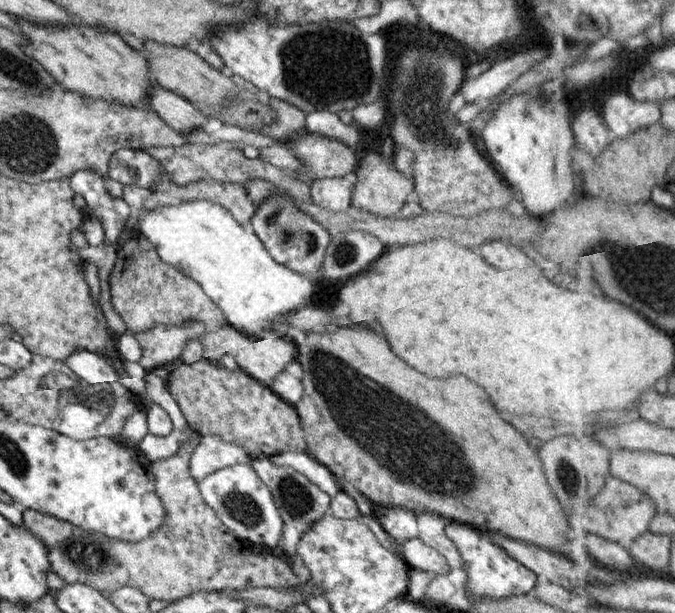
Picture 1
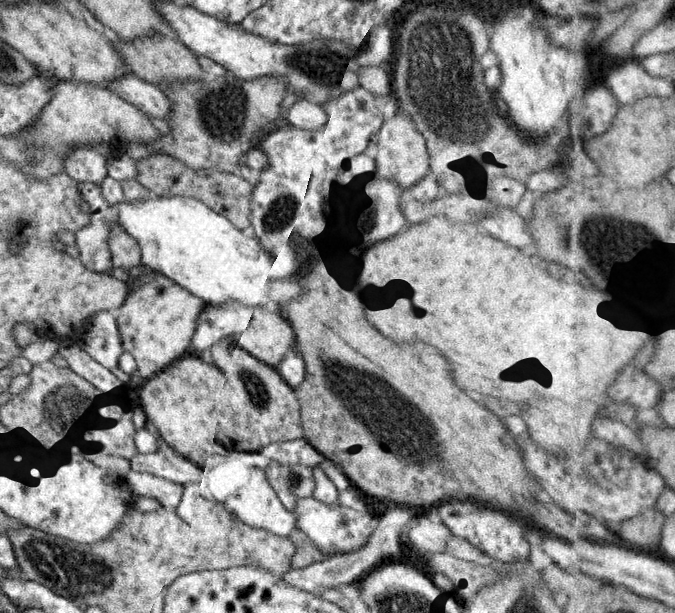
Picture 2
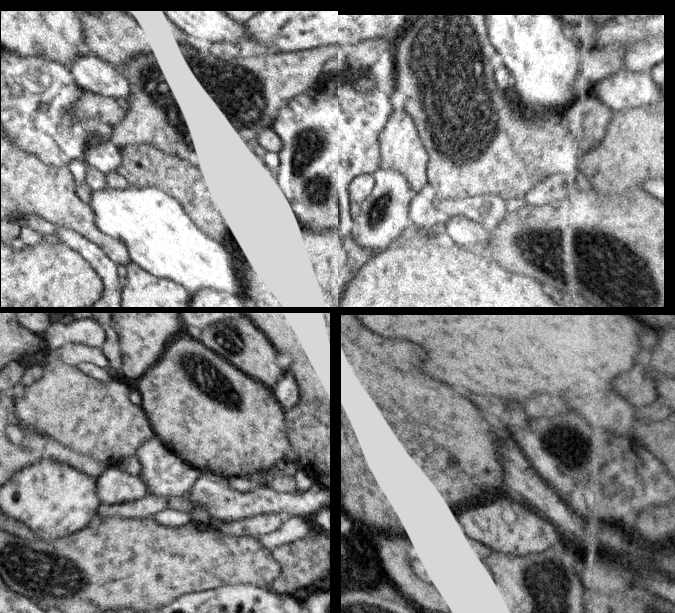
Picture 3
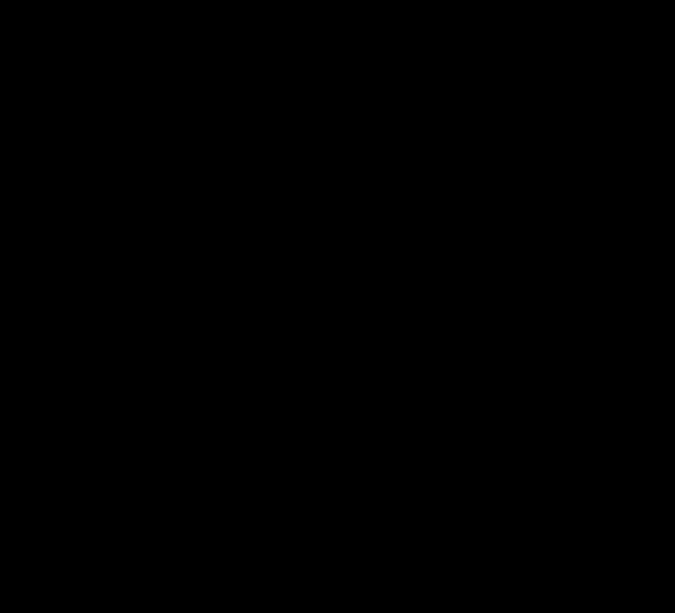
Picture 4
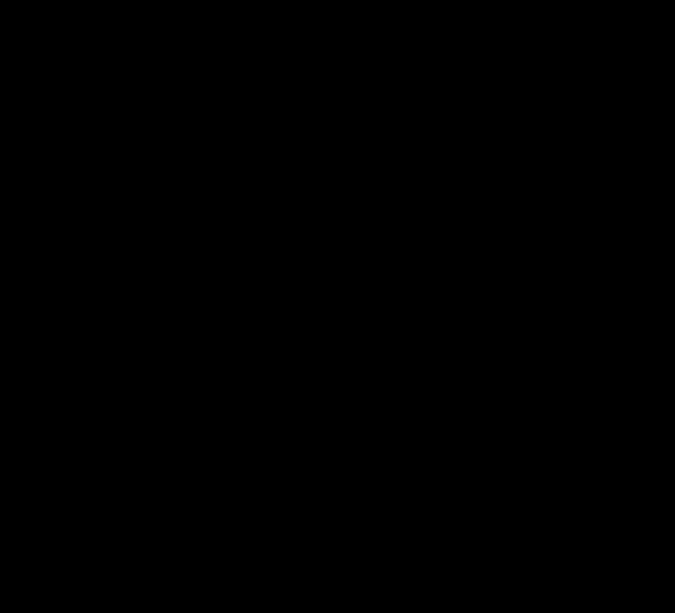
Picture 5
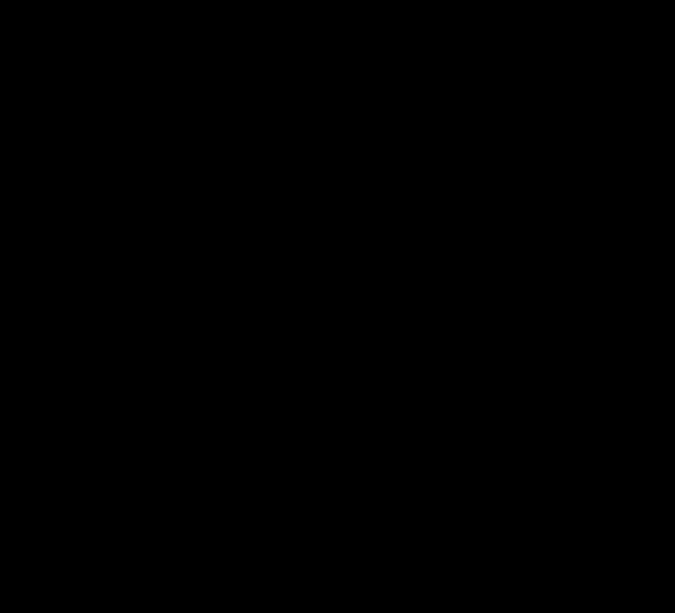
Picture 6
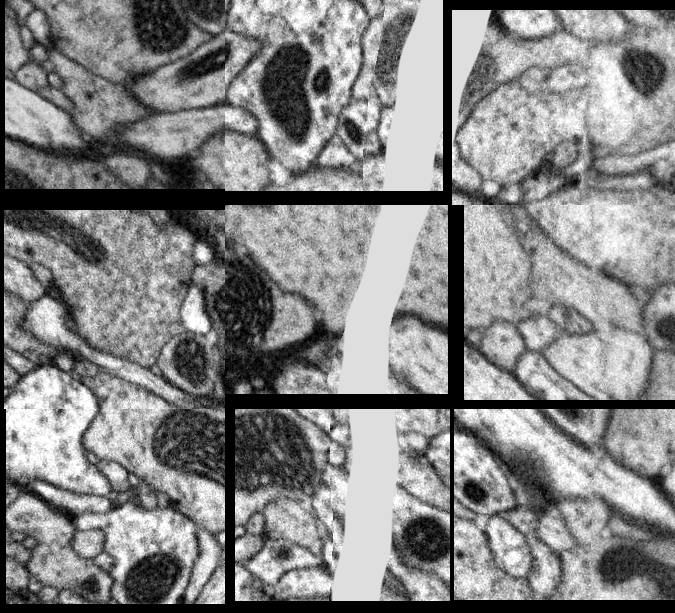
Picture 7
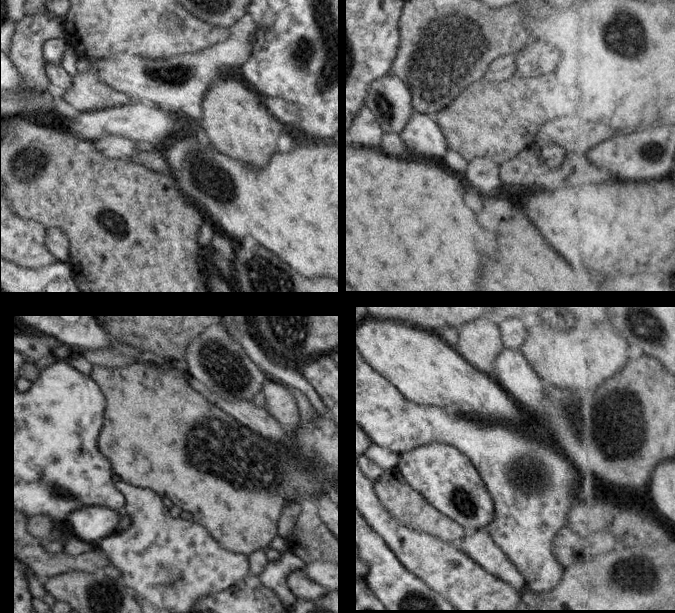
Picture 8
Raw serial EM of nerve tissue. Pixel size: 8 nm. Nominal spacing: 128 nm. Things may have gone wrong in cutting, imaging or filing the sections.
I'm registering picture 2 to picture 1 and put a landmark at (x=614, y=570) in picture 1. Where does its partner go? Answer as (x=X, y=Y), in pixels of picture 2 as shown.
(x=608, y=559)

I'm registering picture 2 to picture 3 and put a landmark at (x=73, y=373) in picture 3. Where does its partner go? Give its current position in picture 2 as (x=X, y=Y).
(x=78, y=379)

